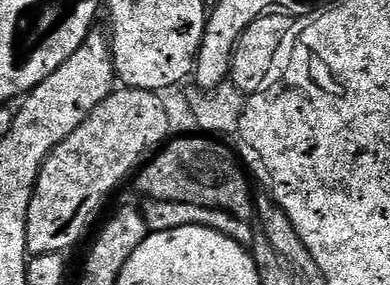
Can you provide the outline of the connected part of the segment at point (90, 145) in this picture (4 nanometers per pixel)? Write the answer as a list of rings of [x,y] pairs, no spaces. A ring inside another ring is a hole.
[[[117,88],[50,152],[32,190],[26,220],[29,255],[68,252],[87,232],[108,193],[141,165],[145,155],[155,151],[169,137],[168,110],[160,98],[163,97],[151,90]]]

